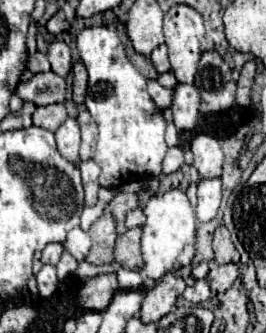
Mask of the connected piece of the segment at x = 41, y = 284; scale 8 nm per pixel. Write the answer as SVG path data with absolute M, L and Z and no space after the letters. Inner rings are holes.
M42 265L36 279L38 279L38 289L40 289L42 297L50 297L58 287L58 277L56 277L54 265Z

